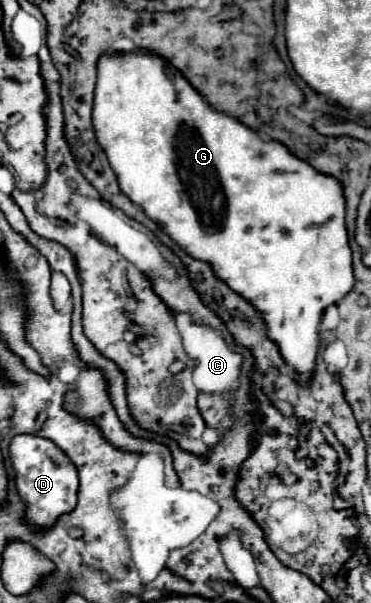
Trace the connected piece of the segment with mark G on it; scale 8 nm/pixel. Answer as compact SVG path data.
M115 51L115 53L103 53L97 61L97 87L95 87L95 101L93 101L93 129L97 135L97 143L105 151L109 165L115 169L115 175L119 177L121 191L135 201L135 205L143 207L147 217L151 217L175 243L179 243L193 259L207 261L231 289L235 289L239 295L247 297L267 321L267 329L271 333L271 339L279 345L279 351L283 357L287 357L287 363L299 373L299 381L307 383L311 377L311 369L315 369L315 357L319 347L319 319L323 311L337 303L341 297L345 297L355 283L353 277L353 257L349 247L349 235L345 225L345 193L339 179L317 171L307 161L295 157L289 147L285 147L281 141L261 141L257 133L241 123L237 117L231 117L223 111L213 109L203 95L191 87L189 79L167 63L161 55L153 51Z

